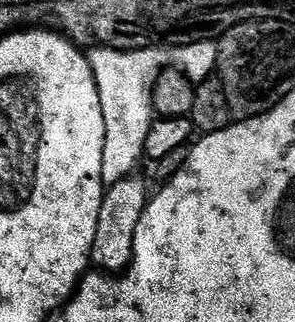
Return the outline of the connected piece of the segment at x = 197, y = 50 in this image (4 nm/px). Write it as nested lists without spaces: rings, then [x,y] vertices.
[[[213,40],[197,41],[177,47],[151,47],[149,49],[107,49],[94,47],[88,53],[90,66],[100,91],[100,107],[104,115],[106,138],[102,160],[102,183],[109,187],[131,176],[144,161],[146,141],[150,138],[150,126],[156,120],[151,93],[155,81],[163,70],[177,67],[197,83],[207,80],[218,68],[218,47]]]

